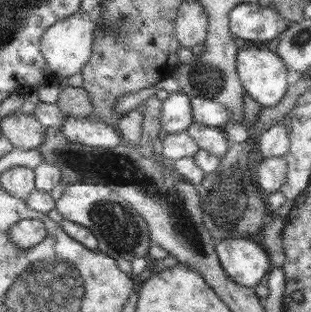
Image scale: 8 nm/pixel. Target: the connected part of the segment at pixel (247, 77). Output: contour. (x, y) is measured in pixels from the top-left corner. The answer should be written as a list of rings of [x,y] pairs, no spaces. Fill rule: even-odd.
[[[265,47],[238,49],[236,74],[242,87],[261,107],[273,107],[285,95],[287,69],[281,57]]]

